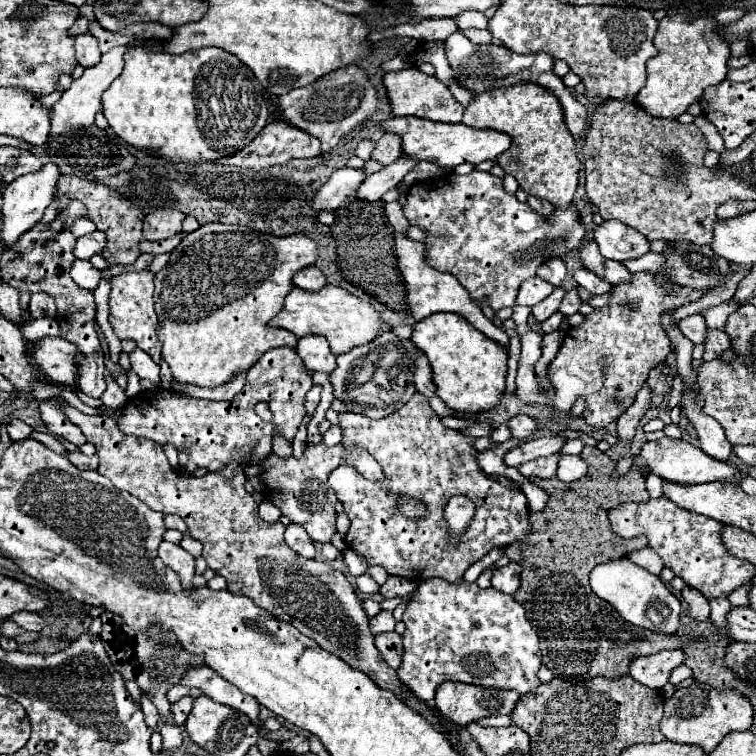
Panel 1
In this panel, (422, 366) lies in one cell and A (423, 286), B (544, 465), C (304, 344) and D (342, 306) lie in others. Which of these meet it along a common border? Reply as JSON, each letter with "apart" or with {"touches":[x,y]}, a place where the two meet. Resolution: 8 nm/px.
{"A":"apart","B":"apart","C":"apart","D":"apart"}

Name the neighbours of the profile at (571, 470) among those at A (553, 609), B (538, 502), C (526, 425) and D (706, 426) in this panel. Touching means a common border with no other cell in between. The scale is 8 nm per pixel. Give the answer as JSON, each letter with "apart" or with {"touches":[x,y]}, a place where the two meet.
{"A":{"touches":[573,481]},"B":"apart","C":"apart","D":"apart"}

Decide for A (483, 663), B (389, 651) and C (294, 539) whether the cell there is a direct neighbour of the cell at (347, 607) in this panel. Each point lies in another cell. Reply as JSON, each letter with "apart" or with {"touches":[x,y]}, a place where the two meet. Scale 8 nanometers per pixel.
{"A":{"touches":[400,680]},"B":{"touches":[382,656]},"C":{"touches":[292,548]}}

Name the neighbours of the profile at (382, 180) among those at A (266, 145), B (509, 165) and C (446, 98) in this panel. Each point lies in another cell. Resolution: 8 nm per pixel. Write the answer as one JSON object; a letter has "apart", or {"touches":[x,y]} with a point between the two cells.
{"A":"apart","B":"apart","C":"apart"}

